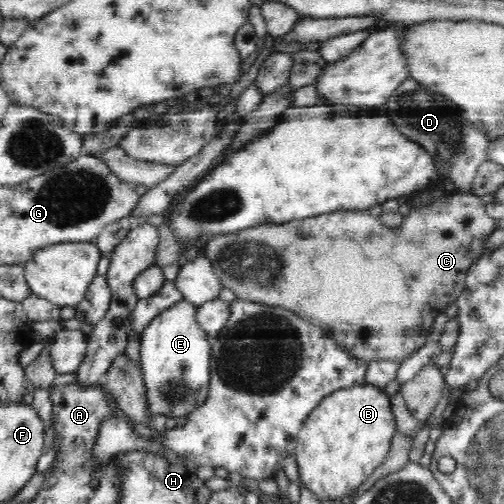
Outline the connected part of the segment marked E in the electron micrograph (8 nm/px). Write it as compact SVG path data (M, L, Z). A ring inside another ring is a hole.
M183 298L141 332L139 362L151 418L163 414L167 418L188 419L208 396L212 337L197 323L196 311L197 307Z

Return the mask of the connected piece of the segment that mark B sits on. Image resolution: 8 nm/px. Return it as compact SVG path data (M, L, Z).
M370 383L326 394L304 420L297 436L296 456L304 487L319 501L349 501L350 495L384 462L397 433L390 394Z

